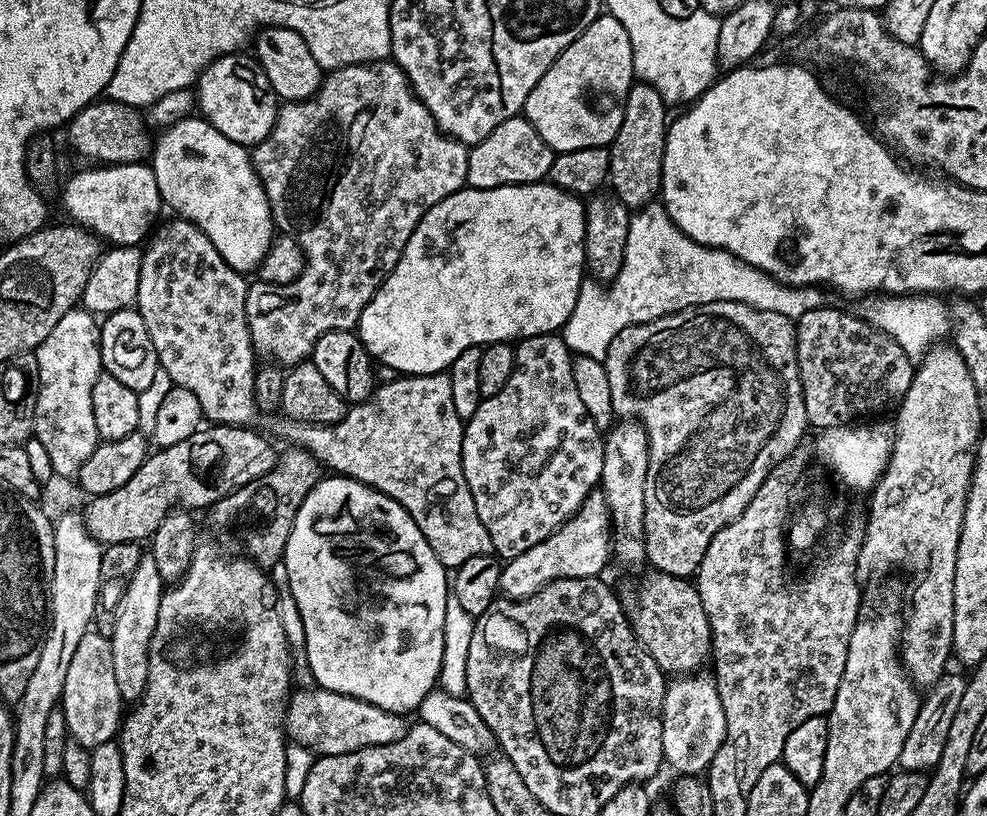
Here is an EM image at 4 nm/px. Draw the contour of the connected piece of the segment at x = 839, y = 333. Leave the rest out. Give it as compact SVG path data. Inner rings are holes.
M830 304L802 314L796 325L796 353L803 402L809 425L816 430L846 426L861 418L870 418L890 408L895 409L910 388L915 376L915 363L888 335L863 317L854 317Z

